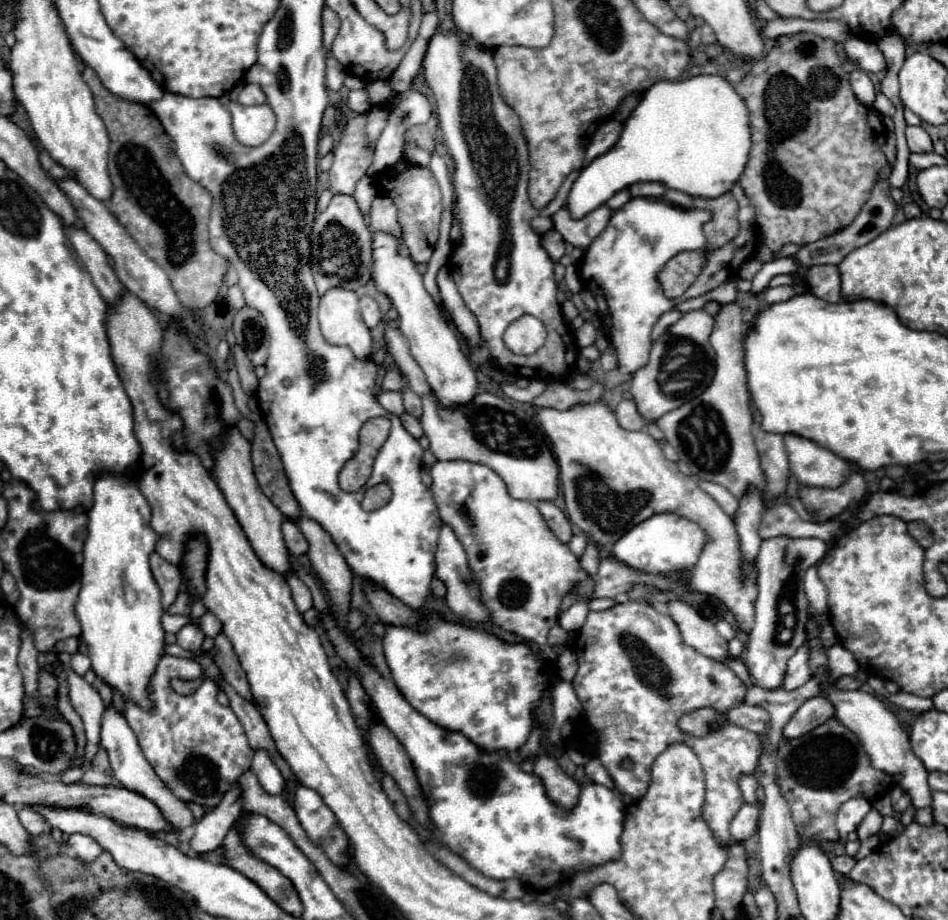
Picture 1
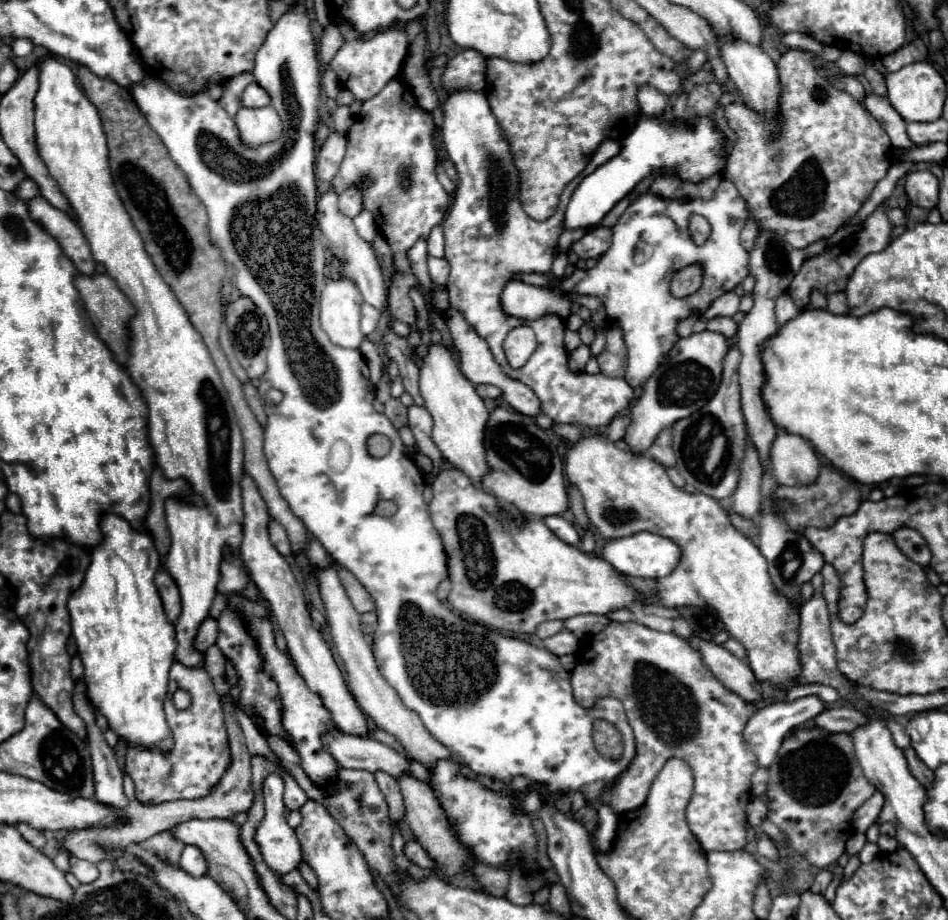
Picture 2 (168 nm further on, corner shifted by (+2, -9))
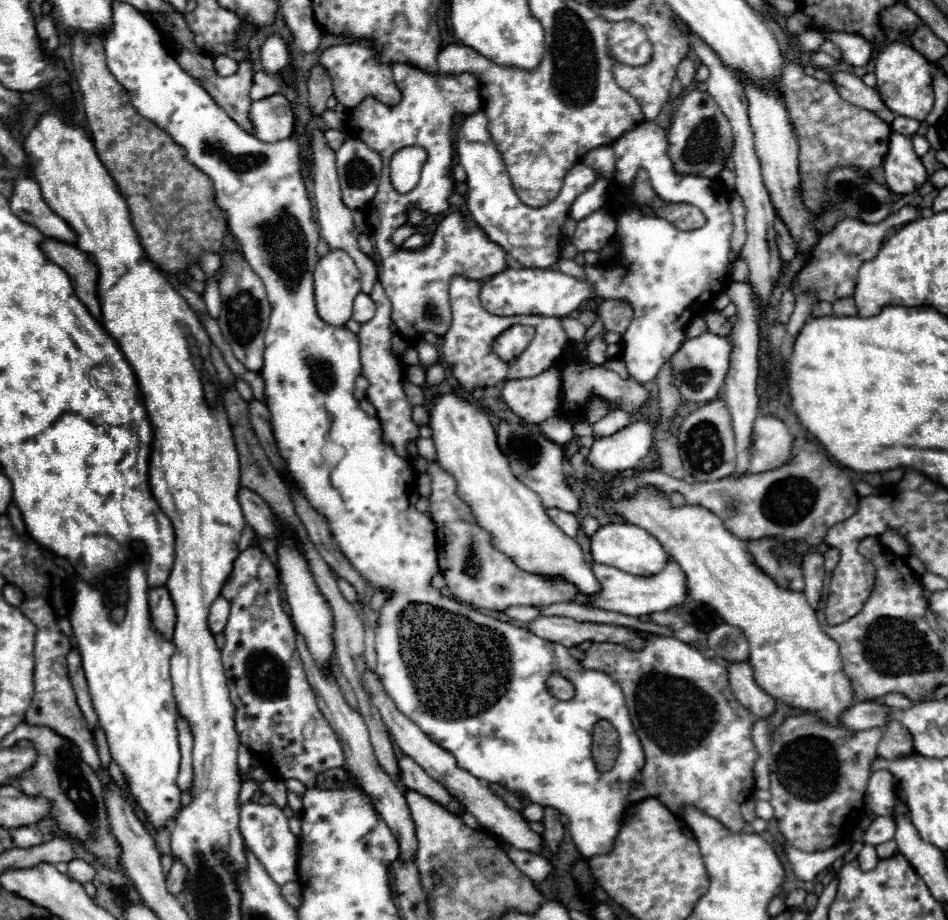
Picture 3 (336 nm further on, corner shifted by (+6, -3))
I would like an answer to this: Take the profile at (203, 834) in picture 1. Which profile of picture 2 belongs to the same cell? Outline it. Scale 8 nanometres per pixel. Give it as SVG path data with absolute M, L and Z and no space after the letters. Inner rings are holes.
M185 846L183 854L181 854L179 866L185 872L189 872L191 876L203 876L203 874L207 874L205 856L201 854L201 850L197 850L197 846Z

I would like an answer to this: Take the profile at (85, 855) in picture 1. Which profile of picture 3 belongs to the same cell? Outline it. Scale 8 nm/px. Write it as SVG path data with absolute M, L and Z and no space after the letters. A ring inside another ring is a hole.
M71 860L71 862L69 862L67 876L69 876L71 880L77 880L79 884L85 884L85 882L91 882L91 880L93 880L95 870L93 870L93 866L87 864L85 860Z

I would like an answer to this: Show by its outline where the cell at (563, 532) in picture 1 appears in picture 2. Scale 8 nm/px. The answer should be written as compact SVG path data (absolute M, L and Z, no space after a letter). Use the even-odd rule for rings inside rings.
M547 516L543 522L545 522L545 526L547 526L557 538L561 538L563 542L567 542L567 544L571 544L571 546L577 546L577 544L579 544L579 536L577 536L575 528L573 528L565 518L561 518L561 516Z

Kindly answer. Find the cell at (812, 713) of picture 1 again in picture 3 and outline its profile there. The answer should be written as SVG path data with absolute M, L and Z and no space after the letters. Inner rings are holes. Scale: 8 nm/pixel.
M881 700L857 702L841 714L841 724L849 730L867 730L875 726L885 726L891 720L893 708Z

